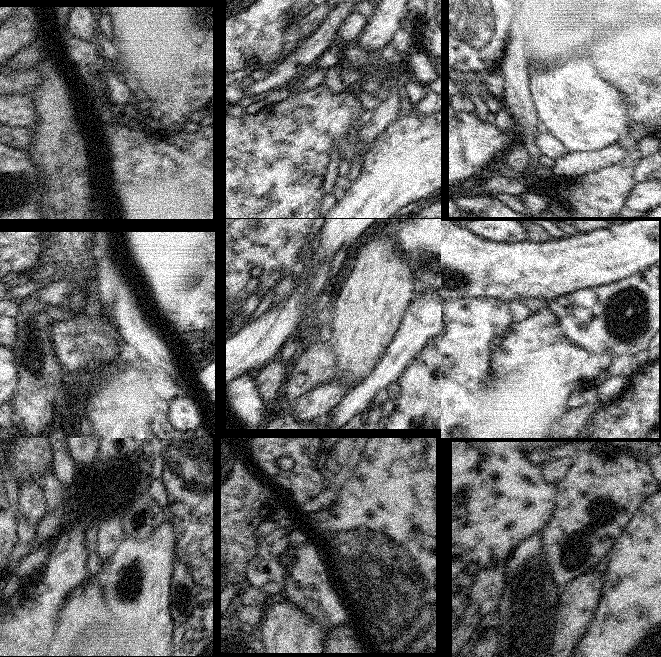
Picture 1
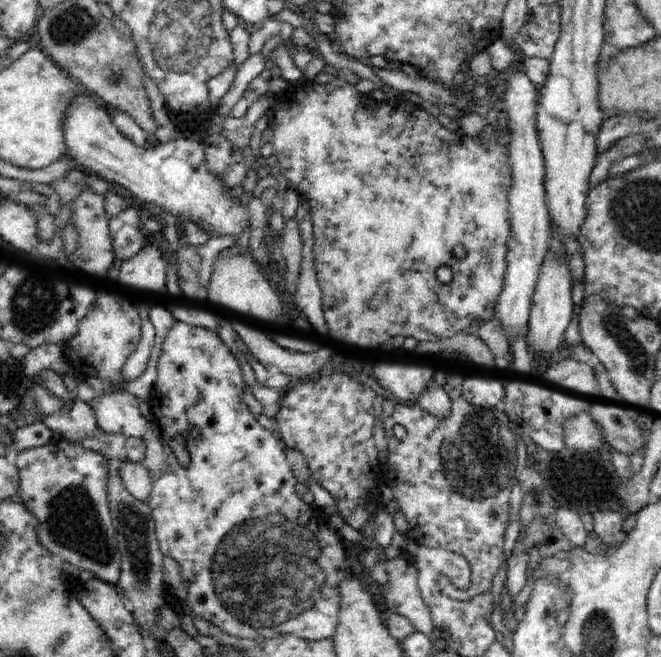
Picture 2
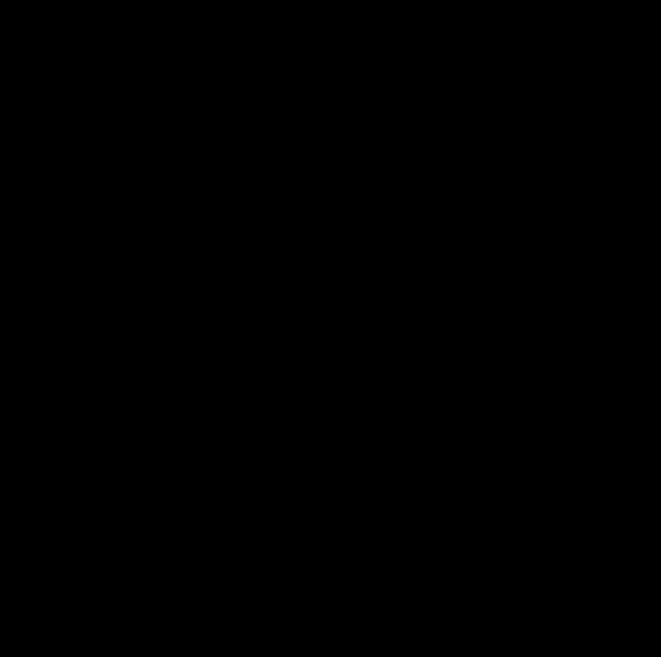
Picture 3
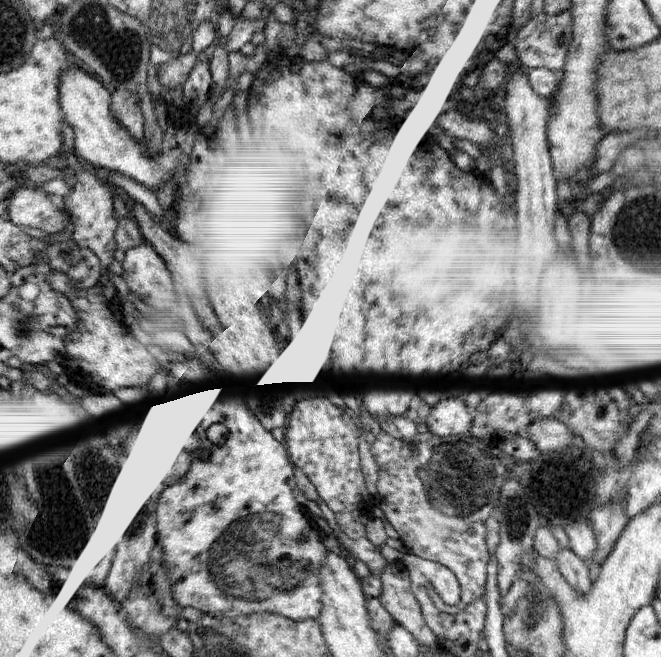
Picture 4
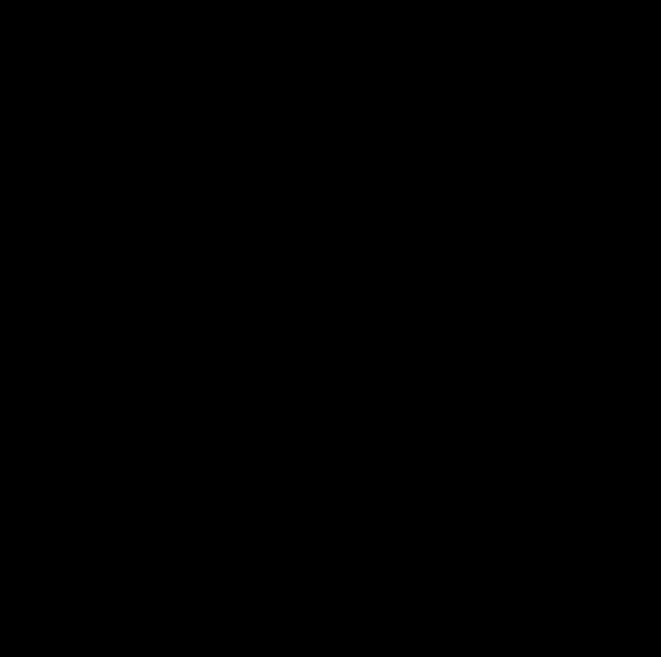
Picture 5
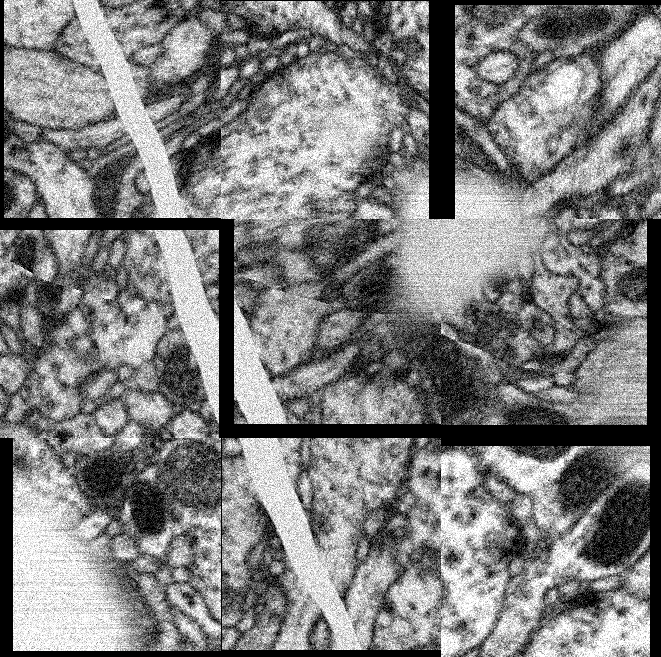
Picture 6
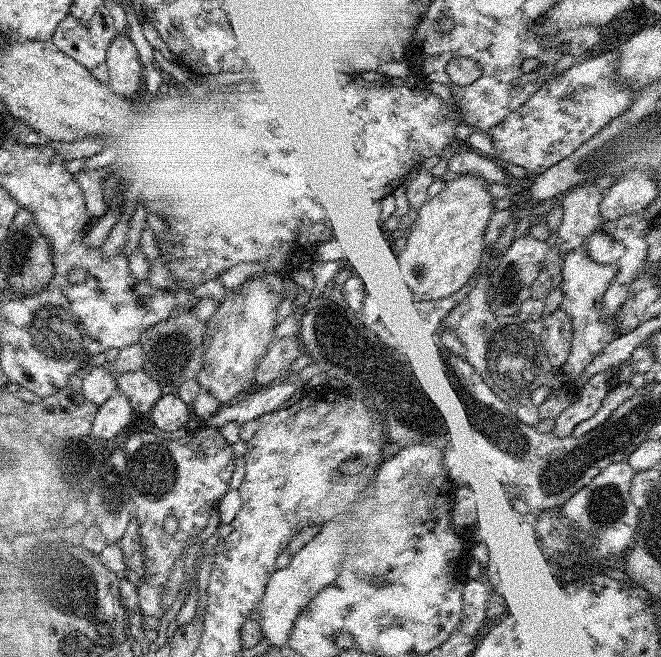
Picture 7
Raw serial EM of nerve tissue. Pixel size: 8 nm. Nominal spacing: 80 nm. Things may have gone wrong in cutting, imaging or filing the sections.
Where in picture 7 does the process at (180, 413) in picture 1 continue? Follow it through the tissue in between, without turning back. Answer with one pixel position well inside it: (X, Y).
(171, 414)

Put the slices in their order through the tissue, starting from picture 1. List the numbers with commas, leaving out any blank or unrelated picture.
1, 2, 4, 6, 7

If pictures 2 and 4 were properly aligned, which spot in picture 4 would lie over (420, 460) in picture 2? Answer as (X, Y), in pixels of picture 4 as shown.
(399, 484)

